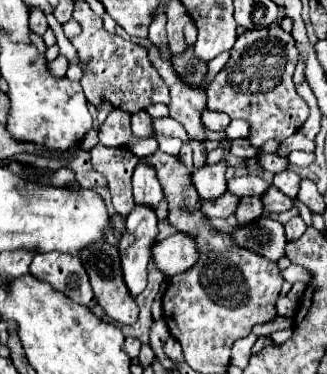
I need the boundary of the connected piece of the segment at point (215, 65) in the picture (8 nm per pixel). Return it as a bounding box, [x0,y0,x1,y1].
[206,51,230,87]

